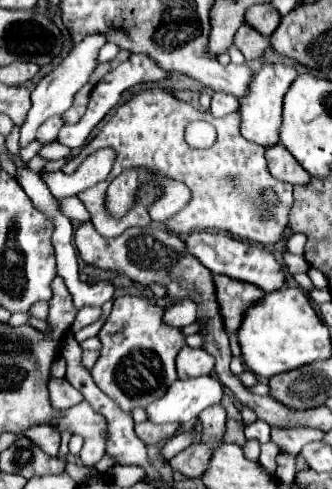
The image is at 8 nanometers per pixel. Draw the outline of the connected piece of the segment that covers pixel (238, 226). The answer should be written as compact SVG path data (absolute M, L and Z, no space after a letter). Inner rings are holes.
M158 88L142 90L134 94L132 100L116 108L116 114L106 122L102 132L94 136L92 142L88 142L84 150L67 162L61 171L74 172L92 152L100 148L112 148L116 152L114 168L104 182L98 182L96 186L80 192L78 198L84 202L84 206L92 214L92 224L102 236L114 238L130 227L146 228L151 224L148 206L160 194L159 188L153 182L141 186L137 193L135 207L122 219L112 218L108 212L104 214L104 196L106 196L108 184L122 170L146 168L162 176L168 176L172 180L184 182L192 190L190 204L182 212L178 212L172 220L168 220L170 230L178 234L190 234L194 230L222 230L222 232L230 232L234 236L240 236L244 240L264 244L264 246L284 240L284 228L288 226L288 214L292 208L292 184L284 184L268 172L266 158L264 158L266 148L248 142L240 134L240 114L214 118L208 110L198 112L190 104L174 98L170 92L164 92ZM200 118L208 120L218 132L216 144L208 150L194 150L184 142L186 124L190 120L200 120ZM262 188L272 188L280 196L280 204L276 206L274 216L270 220L262 220L256 208Z

